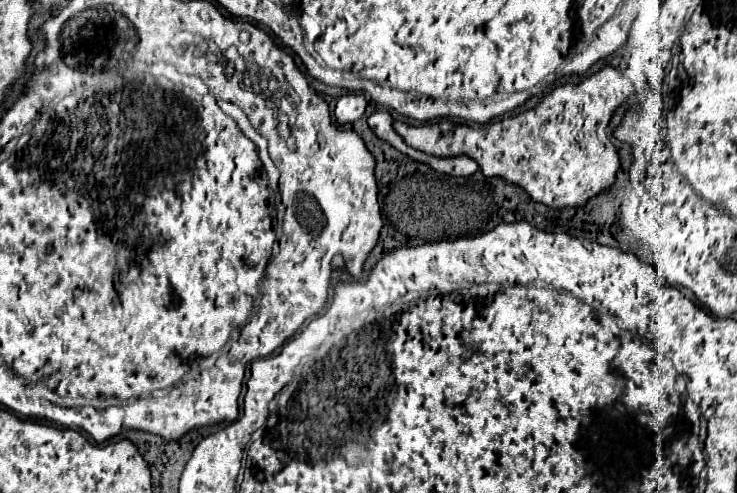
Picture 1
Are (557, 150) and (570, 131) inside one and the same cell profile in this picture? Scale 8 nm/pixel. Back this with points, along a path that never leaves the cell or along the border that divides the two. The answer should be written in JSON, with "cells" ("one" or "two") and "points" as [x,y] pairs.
{"cells":"one","points":[[564,139]]}

